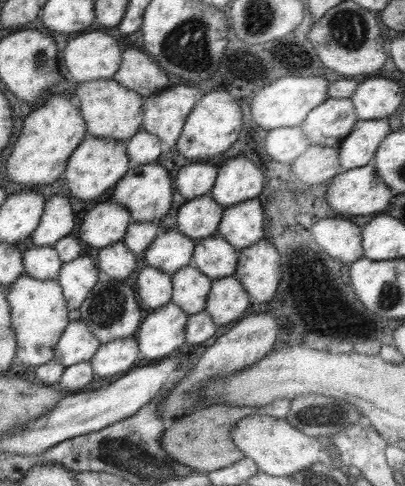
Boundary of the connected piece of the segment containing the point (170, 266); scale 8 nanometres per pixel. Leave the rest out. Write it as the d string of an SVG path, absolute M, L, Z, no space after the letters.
M163 228L144 251L145 261L165 273L175 273L192 263L196 242L180 229Z

